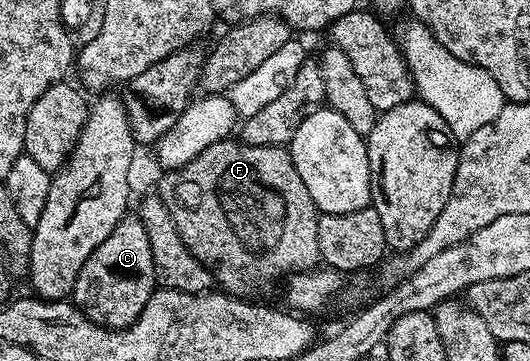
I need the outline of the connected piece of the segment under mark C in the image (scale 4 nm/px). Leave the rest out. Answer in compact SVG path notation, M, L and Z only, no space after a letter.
M126 216L114 232L90 252L90 260L82 264L70 298L94 324L105 326L107 330L125 330L142 316L142 308L157 288L154 256L150 252L146 228L139 216Z

